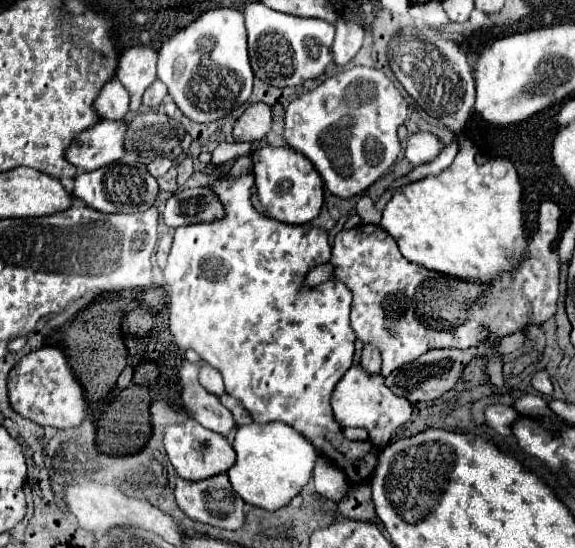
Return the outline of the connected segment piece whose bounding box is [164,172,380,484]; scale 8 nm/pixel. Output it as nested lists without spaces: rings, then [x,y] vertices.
[[[248,172],[240,178],[230,178],[230,180],[212,180],[208,184],[208,188],[214,190],[214,194],[218,196],[218,200],[224,206],[224,216],[220,220],[214,222],[200,222],[200,224],[190,224],[190,226],[182,226],[176,228],[174,232],[174,242],[168,254],[168,262],[164,268],[164,278],[168,284],[168,302],[170,302],[170,332],[174,336],[176,346],[184,348],[184,350],[194,350],[200,354],[200,358],[204,358],[208,364],[212,364],[214,368],[220,370],[222,378],[224,378],[224,386],[226,392],[230,396],[234,396],[236,400],[242,402],[242,406],[250,412],[250,416],[254,418],[254,422],[258,424],[268,424],[268,422],[284,422],[288,426],[292,426],[294,430],[298,430],[304,438],[308,438],[314,448],[318,450],[320,456],[324,456],[326,462],[330,462],[332,466],[338,466],[340,470],[344,470],[346,478],[350,484],[362,484],[368,482],[376,464],[378,464],[378,454],[380,450],[376,450],[376,446],[372,446],[372,442],[354,442],[354,440],[346,440],[342,434],[342,426],[336,426],[336,420],[332,416],[332,406],[330,406],[330,394],[334,390],[334,386],[338,384],[338,380],[344,376],[344,372],[352,366],[352,356],[354,356],[354,340],[356,334],[350,326],[350,302],[352,302],[352,292],[338,280],[328,280],[322,284],[308,288],[304,286],[304,278],[308,274],[310,268],[324,264],[330,260],[330,242],[328,242],[328,234],[320,228],[314,228],[310,224],[300,224],[300,226],[292,226],[292,224],[284,224],[278,222],[274,218],[262,216],[254,206],[252,206],[252,192],[250,188],[254,186],[254,174]]]

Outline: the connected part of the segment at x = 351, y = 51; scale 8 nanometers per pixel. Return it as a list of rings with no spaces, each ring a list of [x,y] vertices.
[[[340,18],[336,22],[336,38],[332,46],[334,64],[346,66],[362,48],[362,40],[364,40],[364,28],[352,20]]]

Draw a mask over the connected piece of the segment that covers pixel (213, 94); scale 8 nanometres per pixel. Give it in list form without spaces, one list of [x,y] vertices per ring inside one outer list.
[[[213,8],[196,18],[184,30],[178,30],[168,38],[158,50],[158,76],[166,84],[168,94],[174,98],[176,106],[194,122],[214,122],[226,118],[236,106],[244,104],[252,94],[252,68],[248,60],[244,14],[234,8]]]

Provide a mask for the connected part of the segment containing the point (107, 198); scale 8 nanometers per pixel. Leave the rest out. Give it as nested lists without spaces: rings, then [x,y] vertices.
[[[114,162],[110,166],[104,166],[94,172],[84,172],[74,178],[74,190],[72,194],[86,202],[86,206],[104,212],[104,214],[132,214],[132,212],[144,212],[148,210],[158,194],[158,182],[154,176],[148,174],[144,164],[128,166]]]

